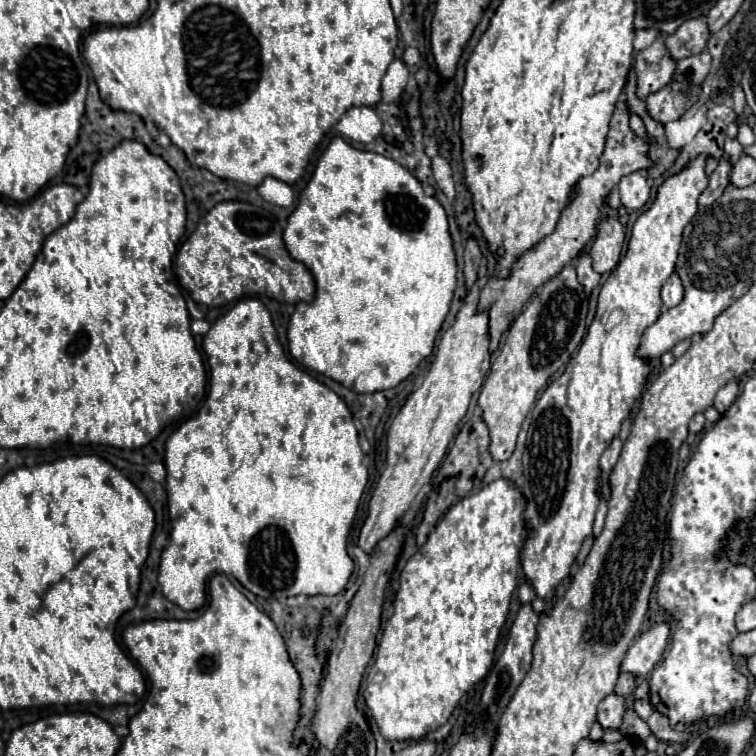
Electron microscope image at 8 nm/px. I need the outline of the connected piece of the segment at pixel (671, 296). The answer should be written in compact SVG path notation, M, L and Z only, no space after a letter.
M673 273L661 289L661 301L663 301L661 311L669 311L669 307L675 307L677 303L681 303L681 299L683 299L683 285L679 275Z

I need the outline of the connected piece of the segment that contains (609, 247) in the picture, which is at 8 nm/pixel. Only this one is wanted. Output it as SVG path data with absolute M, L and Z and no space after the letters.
M615 217L601 219L597 225L595 241L589 249L589 255L593 259L593 269L597 273L611 273L621 257L621 247L625 241L623 225Z

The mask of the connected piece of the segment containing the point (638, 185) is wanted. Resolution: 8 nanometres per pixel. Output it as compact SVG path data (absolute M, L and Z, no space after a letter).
M635 171L631 175L625 175L619 183L619 195L621 203L627 209L641 209L649 201L649 185L643 171Z

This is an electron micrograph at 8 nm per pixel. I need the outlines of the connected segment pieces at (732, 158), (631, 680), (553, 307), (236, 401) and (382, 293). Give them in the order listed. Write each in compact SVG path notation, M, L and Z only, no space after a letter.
M727 139L725 141L725 155L729 157L729 163L735 165L737 159L743 155L743 145L737 139Z
M621 673L619 679L617 679L617 685L615 685L615 693L617 695L631 695L633 689L637 685L637 677L635 675L629 675L629 673Z
M567 265L559 275L543 285L529 307L511 323L503 349L493 361L477 399L491 437L489 453L495 461L511 457L521 423L535 405L539 389L543 389L549 377L571 359L583 341L587 305L589 299L577 281L575 267Z
M245 297L237 301L225 315L221 315L207 335L203 337L203 351L209 357L209 393L203 403L203 407L197 411L195 417L187 419L181 427L173 431L173 435L165 443L165 469L167 469L167 505L169 505L169 519L171 519L171 535L169 545L161 553L159 563L159 585L163 589L163 595L179 605L183 611L199 609L205 603L205 581L211 573L225 573L233 575L245 589L259 597L291 597L291 595L337 595L345 589L351 571L353 561L347 555L347 535L353 523L353 517L357 513L357 503L361 499L361 493L367 485L367 467L363 465L363 451L357 441L357 429L353 425L351 411L341 401L337 393L333 393L327 385L315 381L309 373L305 373L301 367L297 367L283 351L271 315L267 307L255 299Z
M333 137L329 147L319 157L317 167L315 167L307 187L301 191L299 205L287 219L287 227L283 229L283 243L289 251L289 255L295 261L301 261L313 273L315 285L317 285L315 299L311 303L297 305L295 313L289 319L289 327L287 327L289 353L297 363L343 383L351 391L375 393L375 391L383 391L383 389L391 389L391 387L399 385L403 379L407 379L417 369L417 365L427 355L431 355L435 337L449 313L449 305L451 305L451 297L453 297L453 289L455 289L455 281L457 281L457 263L455 263L455 251L453 251L453 243L451 243L451 235L449 235L445 209L441 207L441 203L435 197L425 195L421 183L405 167L401 167L397 161L393 161L389 157L383 157L373 151L359 151L359 149L351 147L349 143L345 143L341 137Z

